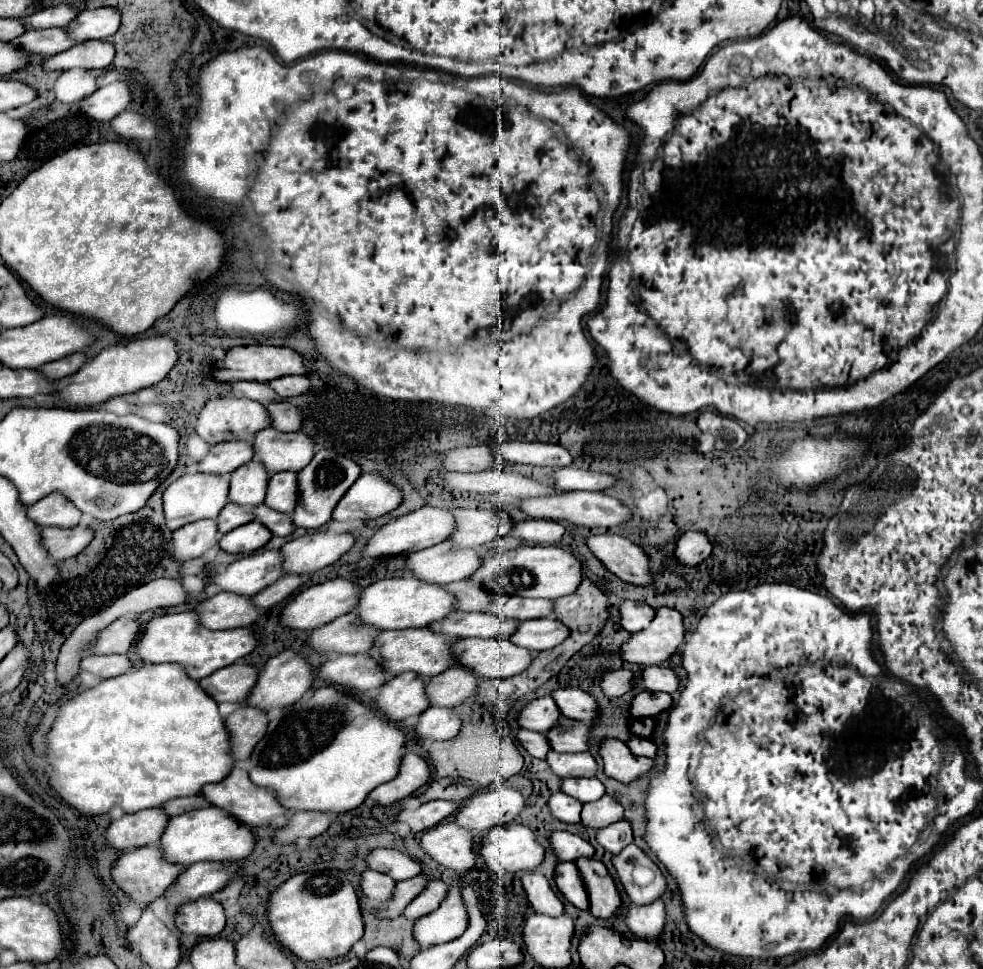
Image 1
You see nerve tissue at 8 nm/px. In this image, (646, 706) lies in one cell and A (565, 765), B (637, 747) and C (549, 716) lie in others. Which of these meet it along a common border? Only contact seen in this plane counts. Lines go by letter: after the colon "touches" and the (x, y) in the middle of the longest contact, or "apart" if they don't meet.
A: apart
B: apart
C: apart

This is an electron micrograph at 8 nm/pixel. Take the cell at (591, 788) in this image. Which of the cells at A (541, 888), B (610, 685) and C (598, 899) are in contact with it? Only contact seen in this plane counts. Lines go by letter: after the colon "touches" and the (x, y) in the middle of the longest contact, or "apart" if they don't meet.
A: apart
B: apart
C: apart

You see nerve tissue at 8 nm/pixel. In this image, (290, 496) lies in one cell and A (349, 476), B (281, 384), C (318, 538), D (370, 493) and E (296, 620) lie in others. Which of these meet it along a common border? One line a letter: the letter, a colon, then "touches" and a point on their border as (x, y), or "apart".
A: touches (298, 494)
B: apart
C: apart
D: apart
E: apart

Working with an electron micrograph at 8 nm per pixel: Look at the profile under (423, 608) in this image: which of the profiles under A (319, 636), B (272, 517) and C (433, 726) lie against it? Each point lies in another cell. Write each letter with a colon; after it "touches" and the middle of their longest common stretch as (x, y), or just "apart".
A: touches (366, 622)
B: apart
C: apart

